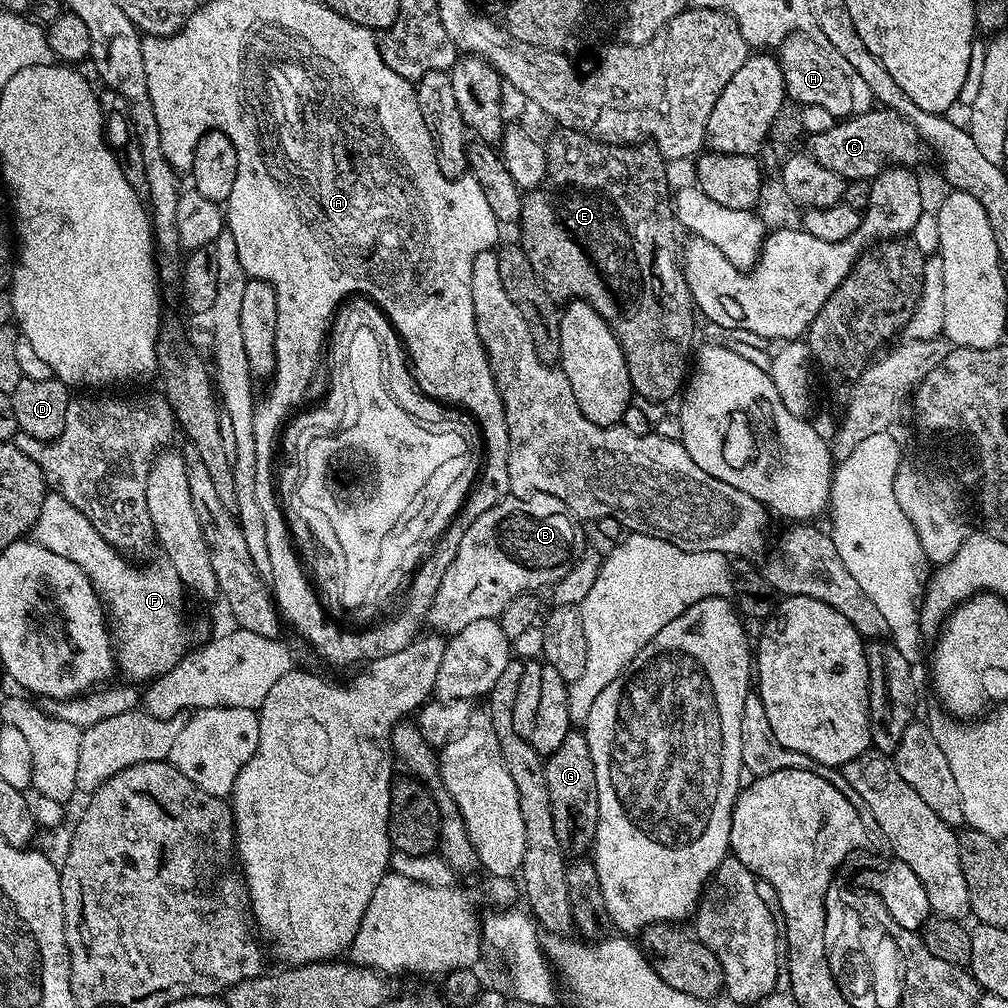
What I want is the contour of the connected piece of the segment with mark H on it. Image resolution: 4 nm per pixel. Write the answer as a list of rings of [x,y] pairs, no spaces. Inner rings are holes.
[[[803,34],[788,36],[780,43],[778,59],[784,75],[784,90],[789,101],[797,100],[797,105],[800,106],[805,104],[823,106],[837,118],[853,115],[850,86],[846,82],[846,74],[838,70],[835,59],[825,51],[820,40],[811,40],[809,36]]]

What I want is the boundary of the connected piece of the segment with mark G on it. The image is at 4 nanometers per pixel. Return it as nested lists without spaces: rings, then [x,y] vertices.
[[[573,730],[566,734],[562,746],[554,750],[544,760],[544,773],[546,774],[546,790],[550,790],[550,810],[554,818],[554,835],[558,837],[558,846],[569,857],[580,858],[584,852],[593,847],[596,842],[596,831],[598,830],[598,782],[594,774],[594,758],[590,754],[590,746],[586,742],[583,731]]]

